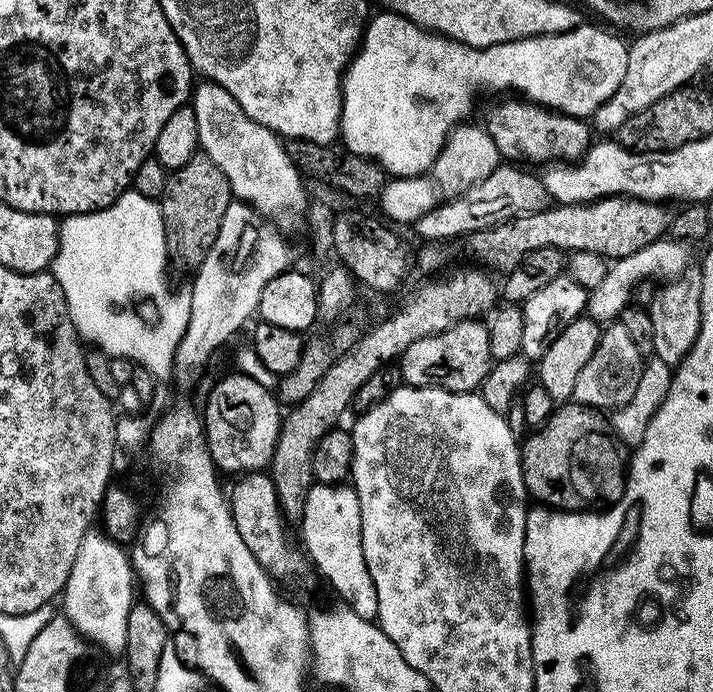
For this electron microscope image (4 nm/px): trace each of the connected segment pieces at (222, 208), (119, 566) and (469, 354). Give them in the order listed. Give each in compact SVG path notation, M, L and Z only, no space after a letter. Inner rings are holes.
M197 154L186 162L186 166L175 169L169 175L166 182L166 190L159 200L160 213L162 214L162 226L166 234L166 246L168 247L168 259L173 265L180 268L195 270L200 267L210 246L214 246L214 238L218 238L218 226L222 226L222 214L234 203L234 197L230 190L230 182L226 182L226 174L210 162L210 158L203 154Z
M90 530L82 538L82 546L78 546L78 558L74 558L70 578L64 584L63 615L85 640L96 646L101 644L106 651L119 655L126 646L126 614L134 603L132 584L134 588L129 553L103 531Z
M463 320L442 334L410 342L398 361L399 379L409 388L445 388L447 392L476 392L493 366L487 323Z

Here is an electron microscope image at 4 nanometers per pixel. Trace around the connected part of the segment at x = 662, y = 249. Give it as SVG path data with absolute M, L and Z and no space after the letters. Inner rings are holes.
M665 238L655 240L650 246L643 247L642 250L627 255L626 258L613 261L608 267L606 277L602 278L601 285L589 291L585 308L588 318L599 324L613 323L616 319L619 319L622 310L629 307L633 289L638 284L653 280L662 282L675 280L691 265L692 261L690 261L688 248L689 245L685 241Z

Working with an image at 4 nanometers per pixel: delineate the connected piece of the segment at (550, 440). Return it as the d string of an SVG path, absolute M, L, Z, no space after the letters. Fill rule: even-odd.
M564 402L553 409L543 425L528 433L529 436L525 440L523 437L520 444L520 465L526 490L537 505L561 512L578 512L593 506L611 506L622 498L628 474L630 449L620 441L612 428L611 419L601 409Z

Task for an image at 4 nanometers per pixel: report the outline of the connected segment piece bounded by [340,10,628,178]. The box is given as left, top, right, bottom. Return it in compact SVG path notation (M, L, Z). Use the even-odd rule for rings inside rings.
M383 10L369 19L365 30L364 39L360 42L360 47L355 56L352 57L352 63L348 65L344 79L342 81L342 110L340 111L340 136L342 137L343 147L349 148L354 154L369 156L375 160L389 177L398 176L423 176L431 169L433 162L438 158L442 146L446 142L448 133L456 127L457 124L469 119L468 111L472 108L472 103L476 100L476 91L479 88L485 88L488 92L500 92L496 94L508 94L513 88L513 93L527 98L533 104L543 104L546 108L551 108L557 112L565 112L567 116L579 116L581 118L591 117L592 113L618 90L622 84L622 77L626 74L626 58L628 57L628 44L620 41L611 31L603 32L600 28L587 28L581 26L574 28L570 32L560 32L556 36L531 36L525 40L511 40L498 46L489 48L468 48L465 44L459 44L456 40L448 40L444 36L438 36L435 32L428 31L427 28L414 23L407 16L402 16L398 12Z

